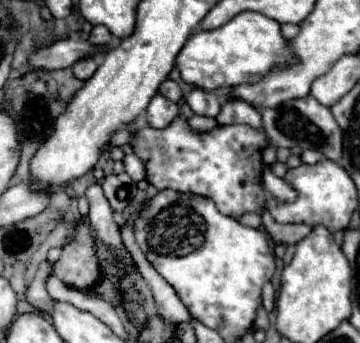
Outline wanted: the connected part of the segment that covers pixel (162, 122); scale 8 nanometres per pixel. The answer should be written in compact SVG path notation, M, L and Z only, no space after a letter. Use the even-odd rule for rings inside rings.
M155 93L151 103L147 105L147 123L151 127L167 127L179 115L177 103L165 99L161 93Z

